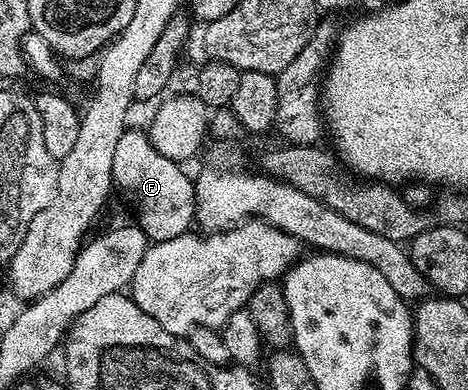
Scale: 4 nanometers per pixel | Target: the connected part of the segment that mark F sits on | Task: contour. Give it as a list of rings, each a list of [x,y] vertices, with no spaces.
[[[126,129],[115,146],[112,163],[114,187],[135,208],[136,223],[152,243],[186,235],[196,219],[196,183],[183,169],[180,163],[159,154],[148,135],[140,129]]]

